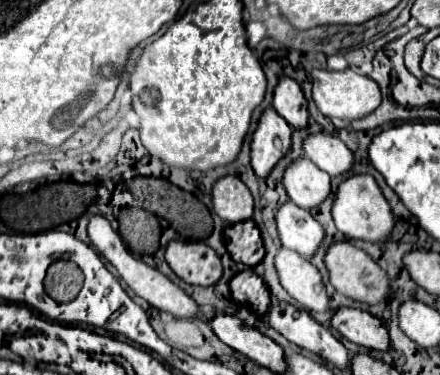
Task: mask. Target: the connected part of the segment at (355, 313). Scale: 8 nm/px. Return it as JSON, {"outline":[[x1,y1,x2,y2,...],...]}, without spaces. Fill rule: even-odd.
{"outline":[[339,307,331,317,331,327,337,329,345,339,359,343,363,347,377,349,377,351,389,349,387,329,369,311]]}

